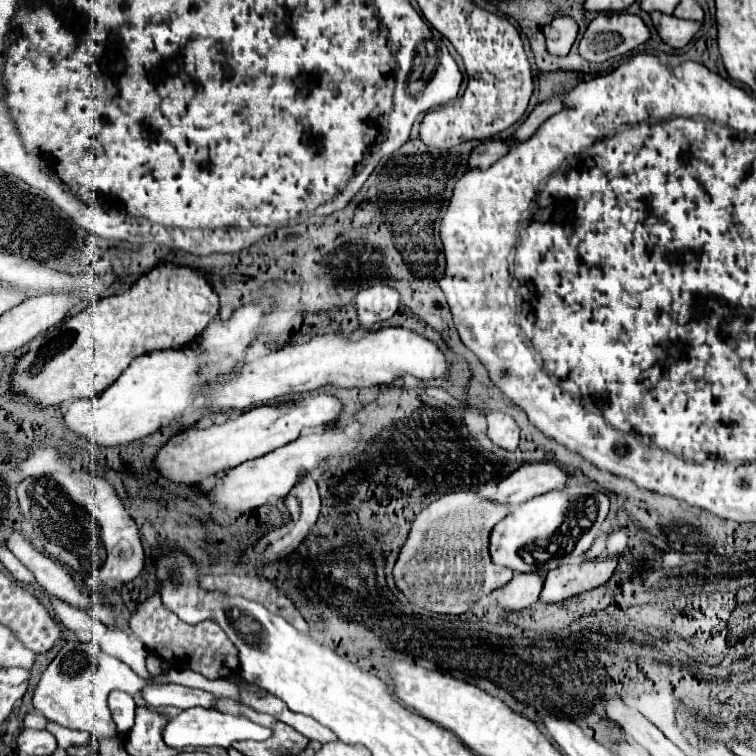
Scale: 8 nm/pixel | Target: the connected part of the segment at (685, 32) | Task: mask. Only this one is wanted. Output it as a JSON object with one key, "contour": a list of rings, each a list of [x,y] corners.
{"contour":[[[652,12],[652,22],[660,38],[672,48],[684,48],[692,40],[692,36],[702,28],[702,22],[682,20],[676,16],[662,14],[662,12]]]}

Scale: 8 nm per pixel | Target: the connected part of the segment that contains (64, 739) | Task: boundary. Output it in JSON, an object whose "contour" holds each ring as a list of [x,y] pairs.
{"contour":[[[50,722],[46,726],[46,730],[50,730],[52,734],[56,734],[56,740],[58,740],[58,746],[62,748],[70,748],[70,746],[90,746],[90,736],[72,736],[72,730],[70,728],[62,728],[54,722]]]}

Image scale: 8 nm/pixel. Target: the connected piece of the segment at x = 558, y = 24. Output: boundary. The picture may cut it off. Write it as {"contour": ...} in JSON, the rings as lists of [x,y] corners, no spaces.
{"contour":[[[562,14],[544,28],[544,36],[546,36],[546,46],[550,54],[566,56],[578,36],[578,24],[572,16]]]}

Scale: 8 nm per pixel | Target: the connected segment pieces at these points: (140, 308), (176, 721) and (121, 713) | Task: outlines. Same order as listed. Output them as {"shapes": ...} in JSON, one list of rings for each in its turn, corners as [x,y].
{"shapes":[[[[160,264],[144,274],[130,290],[108,296],[54,328],[48,334],[44,346],[26,352],[18,360],[16,370],[12,372],[12,386],[16,392],[28,394],[40,406],[52,406],[76,398],[96,398],[102,390],[106,390],[106,386],[118,380],[118,376],[126,370],[126,366],[130,366],[134,358],[156,350],[178,350],[190,344],[218,314],[218,308],[220,298],[212,288],[210,274],[188,266]]],[[[190,708],[180,712],[176,718],[172,718],[164,728],[164,742],[172,748],[200,748],[200,746],[222,746],[230,748],[232,742],[238,740],[266,740],[272,736],[272,730],[266,726],[260,726],[252,722],[246,716],[234,716],[220,710],[206,710],[206,708]]],[[[112,690],[108,696],[108,706],[116,724],[116,734],[124,736],[130,732],[130,728],[134,726],[134,700],[122,692],[122,690]]]]}

